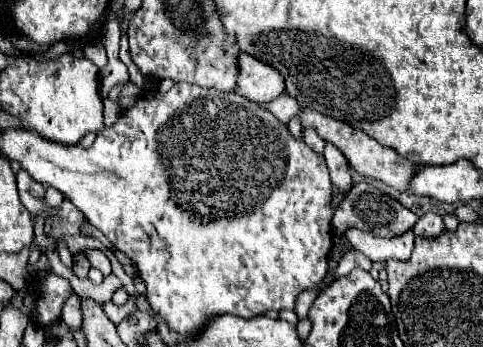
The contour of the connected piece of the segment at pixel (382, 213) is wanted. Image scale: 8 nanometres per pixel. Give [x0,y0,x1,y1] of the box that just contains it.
[333,181,419,237]

